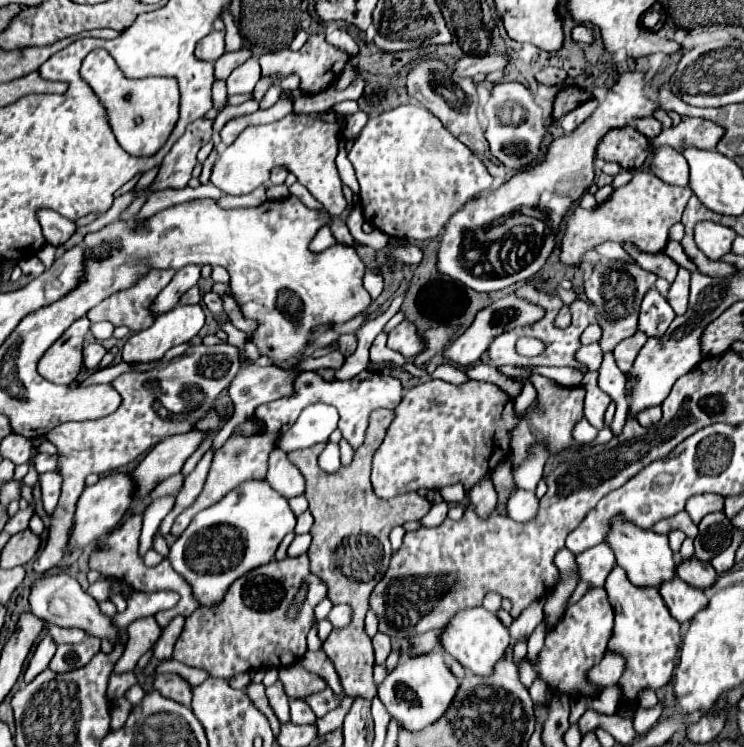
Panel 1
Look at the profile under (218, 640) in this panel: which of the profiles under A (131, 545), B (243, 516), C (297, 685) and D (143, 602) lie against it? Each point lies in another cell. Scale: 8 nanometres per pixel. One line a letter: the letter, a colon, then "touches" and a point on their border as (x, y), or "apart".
A: touches (193, 611)
B: touches (235, 580)
C: touches (289, 665)
D: apart

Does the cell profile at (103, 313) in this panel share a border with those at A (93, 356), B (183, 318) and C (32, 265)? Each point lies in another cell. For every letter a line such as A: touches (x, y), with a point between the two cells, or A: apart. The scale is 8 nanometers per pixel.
A: apart
B: touches (145, 328)
C: apart

